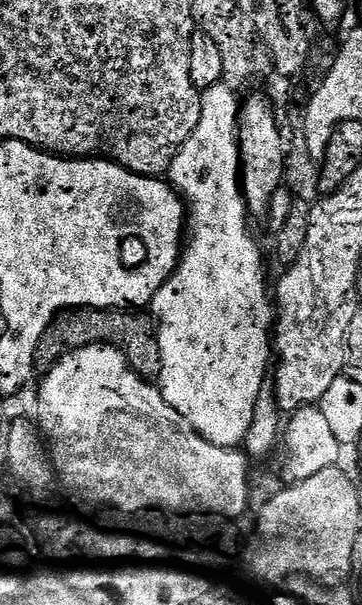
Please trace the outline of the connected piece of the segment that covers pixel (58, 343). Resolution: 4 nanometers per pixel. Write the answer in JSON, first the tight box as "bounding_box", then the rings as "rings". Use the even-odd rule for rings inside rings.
{"bounding_box":[35,310,160,378],"rings":[[[69,310],[63,313],[64,328],[41,338],[36,347],[35,367],[47,370],[62,359],[68,352],[85,348],[91,344],[109,344],[128,359],[133,372],[139,372],[145,378],[156,378],[160,375],[160,347],[156,341],[156,330],[153,321],[147,315],[137,315],[132,310]]]}

